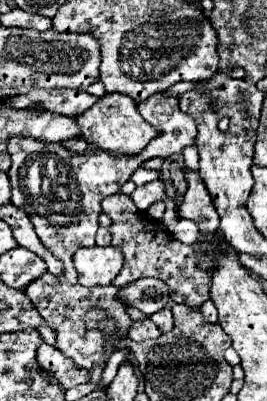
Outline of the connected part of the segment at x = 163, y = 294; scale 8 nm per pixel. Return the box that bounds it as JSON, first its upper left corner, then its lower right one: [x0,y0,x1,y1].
[118,278,170,314]

